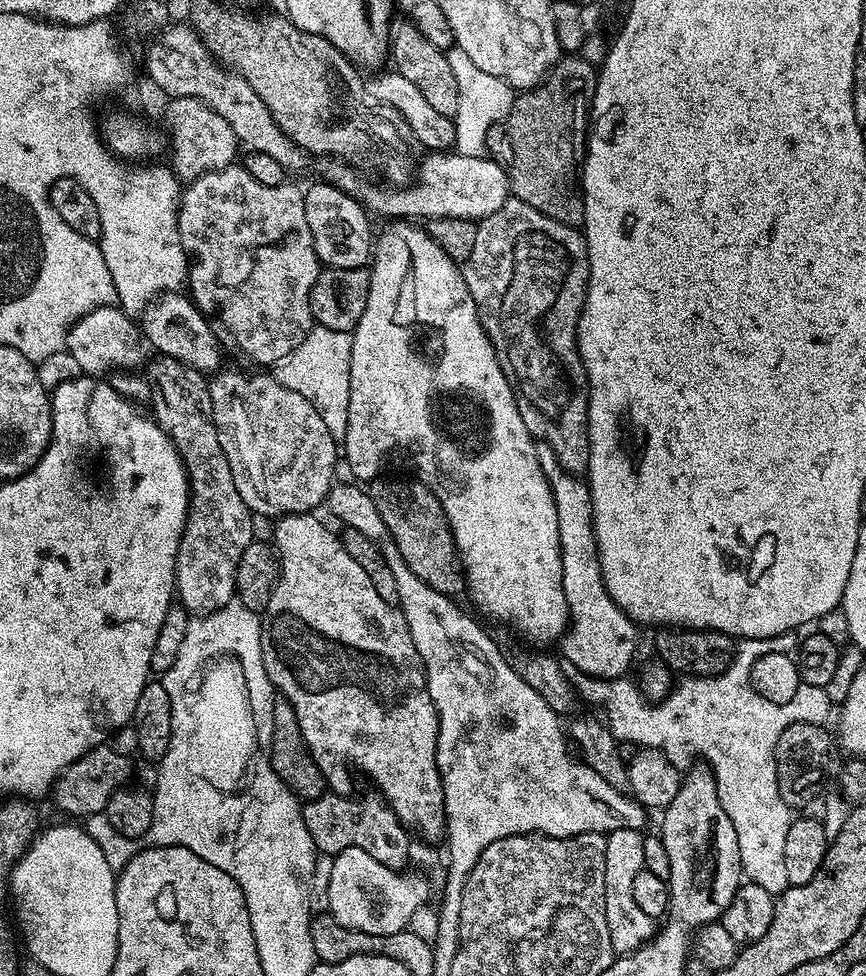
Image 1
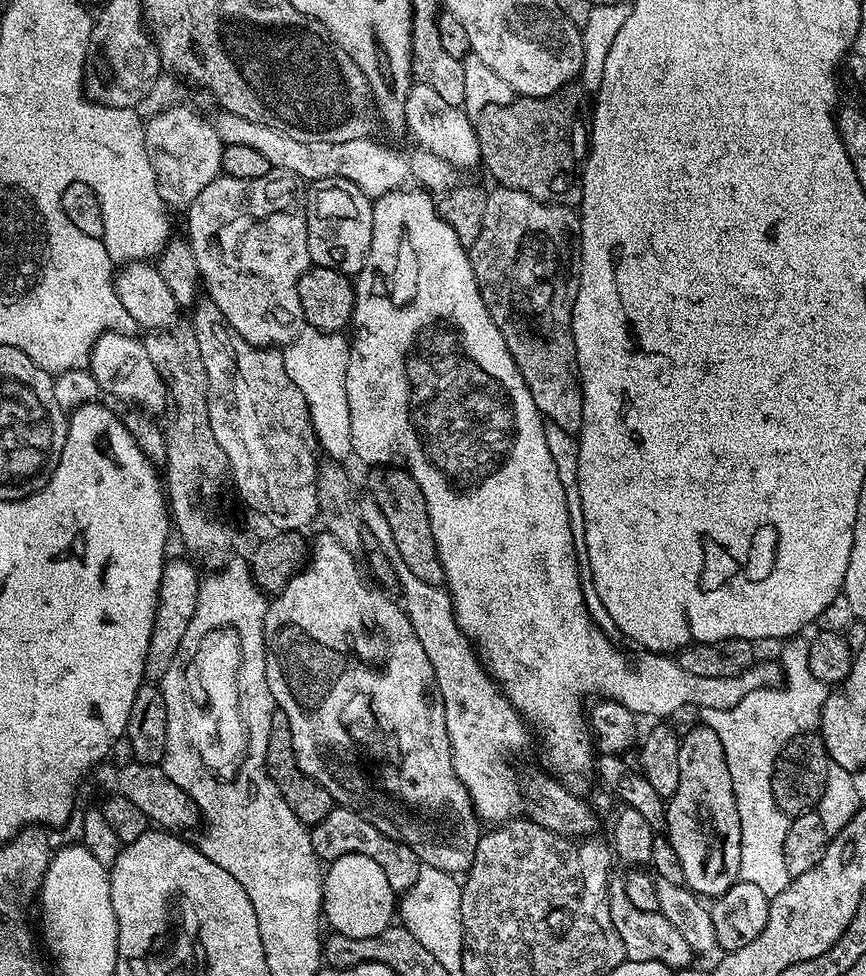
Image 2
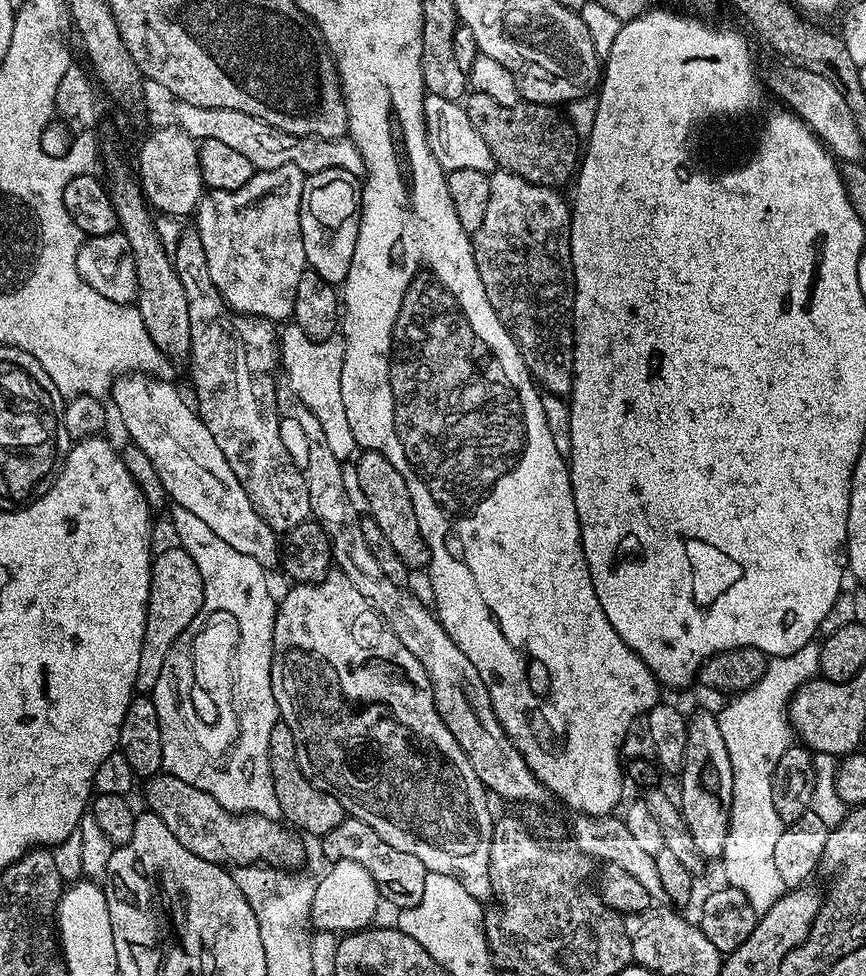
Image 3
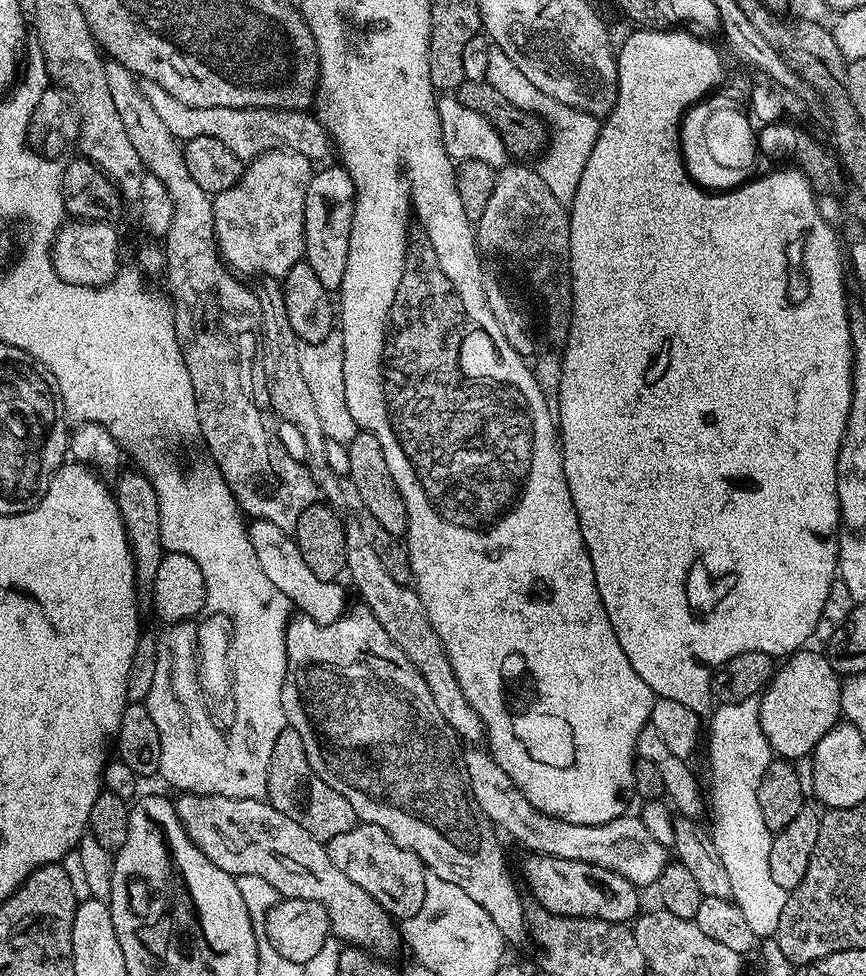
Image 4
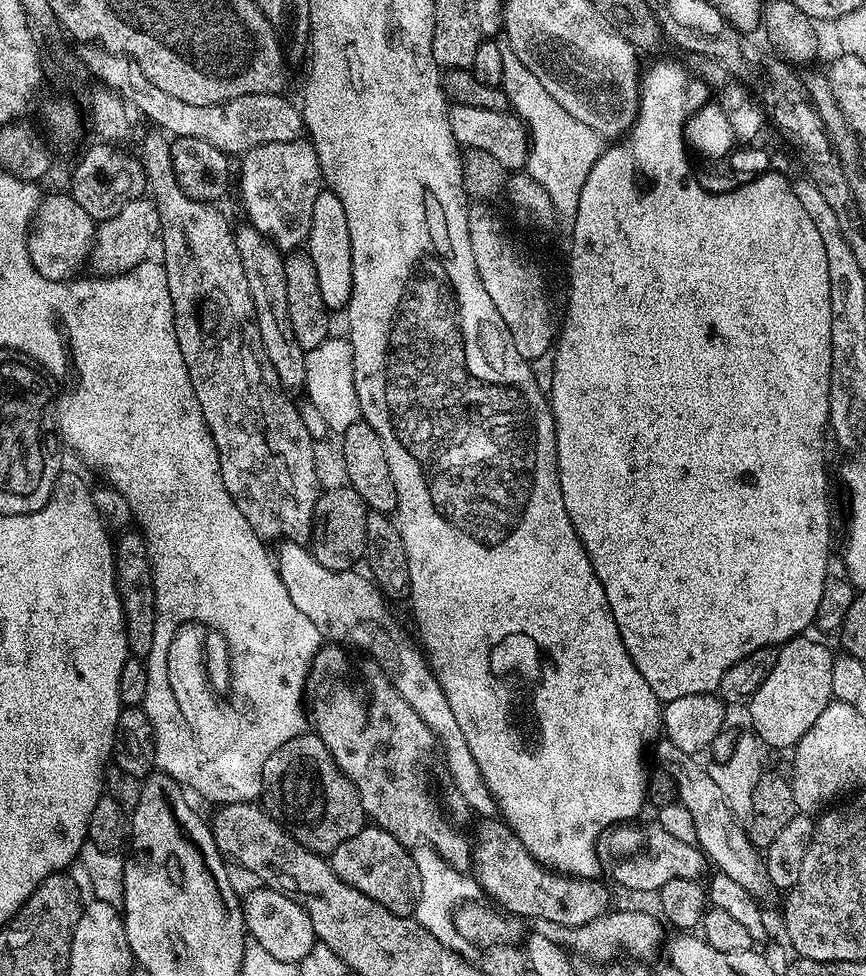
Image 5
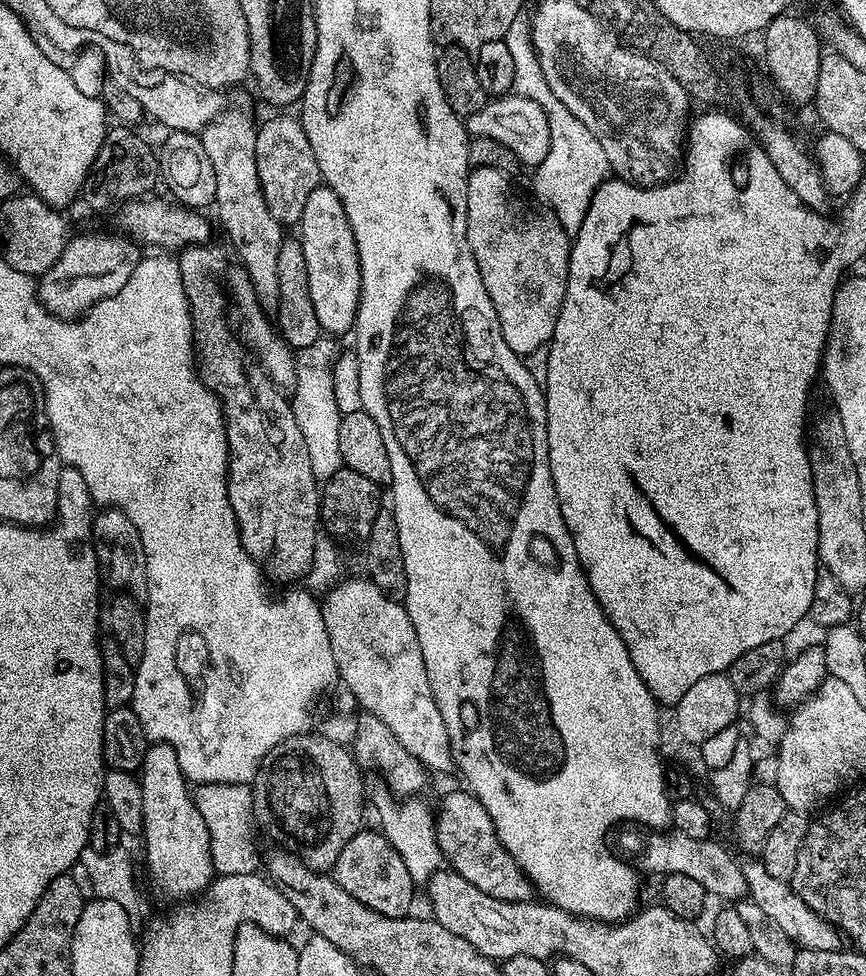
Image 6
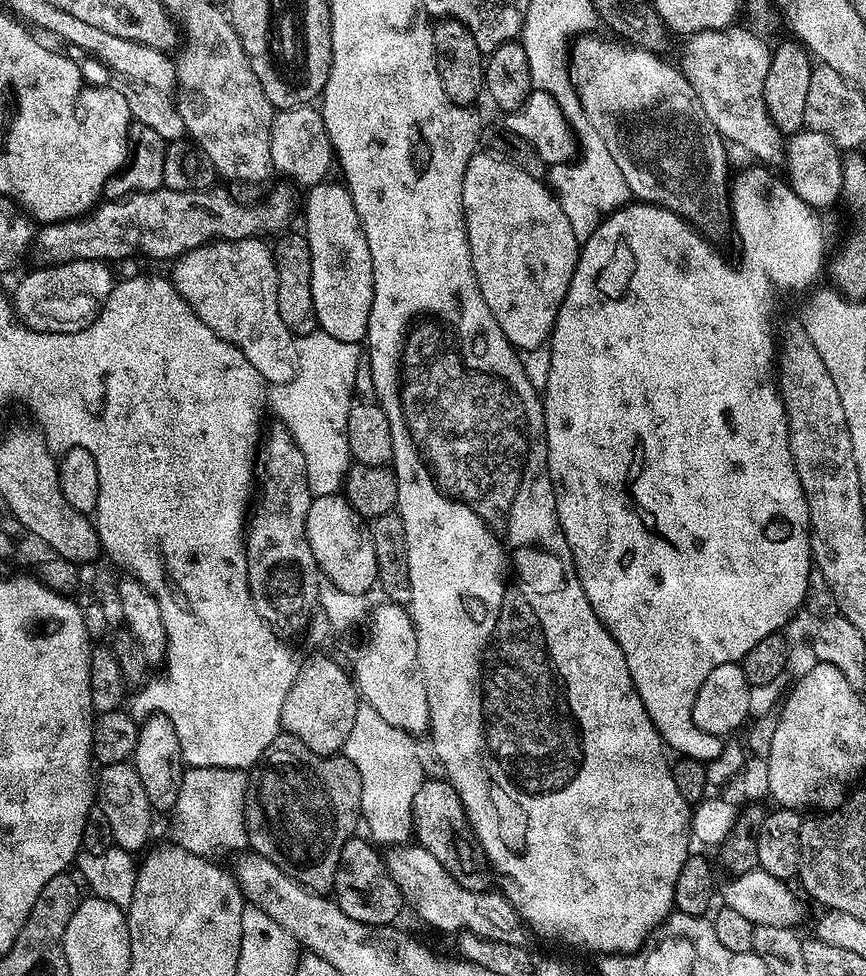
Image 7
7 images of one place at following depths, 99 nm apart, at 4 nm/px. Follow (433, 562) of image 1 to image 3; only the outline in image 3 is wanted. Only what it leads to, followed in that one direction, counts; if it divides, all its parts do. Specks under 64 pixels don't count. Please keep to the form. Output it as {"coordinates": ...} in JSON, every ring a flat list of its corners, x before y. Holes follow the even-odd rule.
{"coordinates":[[361,451,355,466,359,485,369,502,367,515,372,516,374,522,378,522,382,534,386,534,386,542,394,546,398,558,402,558,409,570,427,569,428,547,418,526,418,514,414,514,414,502,410,502,410,490,406,490,406,478,402,478,402,474,398,474,398,470,390,466,390,462,381,452]]}

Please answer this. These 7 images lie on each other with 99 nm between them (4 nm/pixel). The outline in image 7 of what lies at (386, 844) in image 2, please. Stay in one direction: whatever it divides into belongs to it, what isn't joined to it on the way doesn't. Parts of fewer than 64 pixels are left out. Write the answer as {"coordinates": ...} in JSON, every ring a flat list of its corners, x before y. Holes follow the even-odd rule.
{"coordinates":[[350,839,346,846,342,846,340,869,336,871,334,885,336,905,350,918,354,918,354,922,373,926,395,925,400,916,400,908,405,907,404,895,398,890,394,878,390,878,388,867,384,864,384,857,378,851,377,845,367,839,360,839]]}

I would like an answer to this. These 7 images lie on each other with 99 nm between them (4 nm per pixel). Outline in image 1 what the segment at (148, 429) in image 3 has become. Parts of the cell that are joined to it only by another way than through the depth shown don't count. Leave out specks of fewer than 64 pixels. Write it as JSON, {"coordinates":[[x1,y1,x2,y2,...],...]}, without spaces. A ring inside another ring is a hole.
{"coordinates":[[119,306,90,310,68,329,66,351,74,356,82,373,97,378,117,370,139,369,139,364,145,363,144,348,146,349,146,341,141,325]]}

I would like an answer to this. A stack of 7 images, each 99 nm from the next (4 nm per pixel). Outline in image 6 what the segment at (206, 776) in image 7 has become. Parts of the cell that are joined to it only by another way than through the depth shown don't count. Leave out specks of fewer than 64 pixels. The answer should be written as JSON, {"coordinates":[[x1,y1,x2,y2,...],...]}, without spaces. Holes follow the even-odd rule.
{"coordinates":[[214,783,199,785,193,800,210,836,211,862,217,875,257,873,260,860,251,841,254,833,253,794,247,784]]}

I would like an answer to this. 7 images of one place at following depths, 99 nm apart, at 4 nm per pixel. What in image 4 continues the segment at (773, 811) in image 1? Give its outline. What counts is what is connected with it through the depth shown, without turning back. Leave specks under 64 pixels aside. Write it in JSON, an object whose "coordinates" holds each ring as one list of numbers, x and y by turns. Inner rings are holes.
{"coordinates":[[751,696,737,704,720,704,711,713,712,725,706,728,706,744,708,740,708,768,712,771,712,796,710,792,710,810,716,814,716,829,710,835,718,850,718,858,722,858,722,867,730,878,732,894,730,899,742,910,750,930,758,938,775,937,778,922,782,918,782,910,786,910,788,892,770,878,770,846,772,845,773,829,766,826,766,818,762,818,762,806,758,802,758,786,762,786,762,778,772,765,774,751,763,733,759,722,760,701]]}

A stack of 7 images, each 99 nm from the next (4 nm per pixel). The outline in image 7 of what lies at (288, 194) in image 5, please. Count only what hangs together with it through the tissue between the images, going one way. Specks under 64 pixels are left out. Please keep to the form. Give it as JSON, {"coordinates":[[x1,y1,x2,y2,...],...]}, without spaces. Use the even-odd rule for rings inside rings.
{"coordinates":[[303,104,297,108,281,108,273,115,270,158,273,169,277,173,280,171,286,179,293,180,288,181,293,185,301,184,301,189,307,190,313,184,325,183,327,176,324,175,334,168,334,153,315,107]]}

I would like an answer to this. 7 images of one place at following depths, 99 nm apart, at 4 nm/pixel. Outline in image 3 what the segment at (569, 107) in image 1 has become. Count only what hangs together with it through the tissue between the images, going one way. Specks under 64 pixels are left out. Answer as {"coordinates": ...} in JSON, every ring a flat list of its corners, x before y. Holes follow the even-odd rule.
{"coordinates":[[474,91,467,93,463,106,474,130,478,130,486,146,490,146,497,169,518,174,526,178,526,182,557,190,563,189,563,184,575,177,582,159,582,140,559,107,527,102,502,106,502,102,494,102,490,94]]}

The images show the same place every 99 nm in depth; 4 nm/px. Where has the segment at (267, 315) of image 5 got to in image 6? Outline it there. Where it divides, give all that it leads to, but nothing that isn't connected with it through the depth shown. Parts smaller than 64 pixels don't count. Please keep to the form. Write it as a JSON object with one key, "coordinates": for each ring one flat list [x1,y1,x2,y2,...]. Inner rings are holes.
{"coordinates":[[229,107,227,110,220,113,215,120,211,120,208,125,204,128,204,131,199,133,199,138,202,142,202,146,205,147,206,156,210,158,210,163,214,166,215,175,215,185,217,186,217,196,214,203,214,211,216,210,215,219,218,221,220,219,220,224,224,227,224,232,228,235,228,240,232,243,231,251,237,252,240,255,239,263,242,265,244,272,247,273,250,278,250,282,254,286,254,294,256,295,256,300,259,302,260,307,264,309,265,312,272,314,275,313,276,307,278,306,278,250,282,250,282,242,286,239,285,229,279,224,279,222,274,218,274,214,270,214,270,206,266,206,266,198,264,197,264,191,260,185,260,179,258,178,258,162,256,161,256,129,258,127,257,121,252,121,252,116,248,112,243,112,240,108]]}

